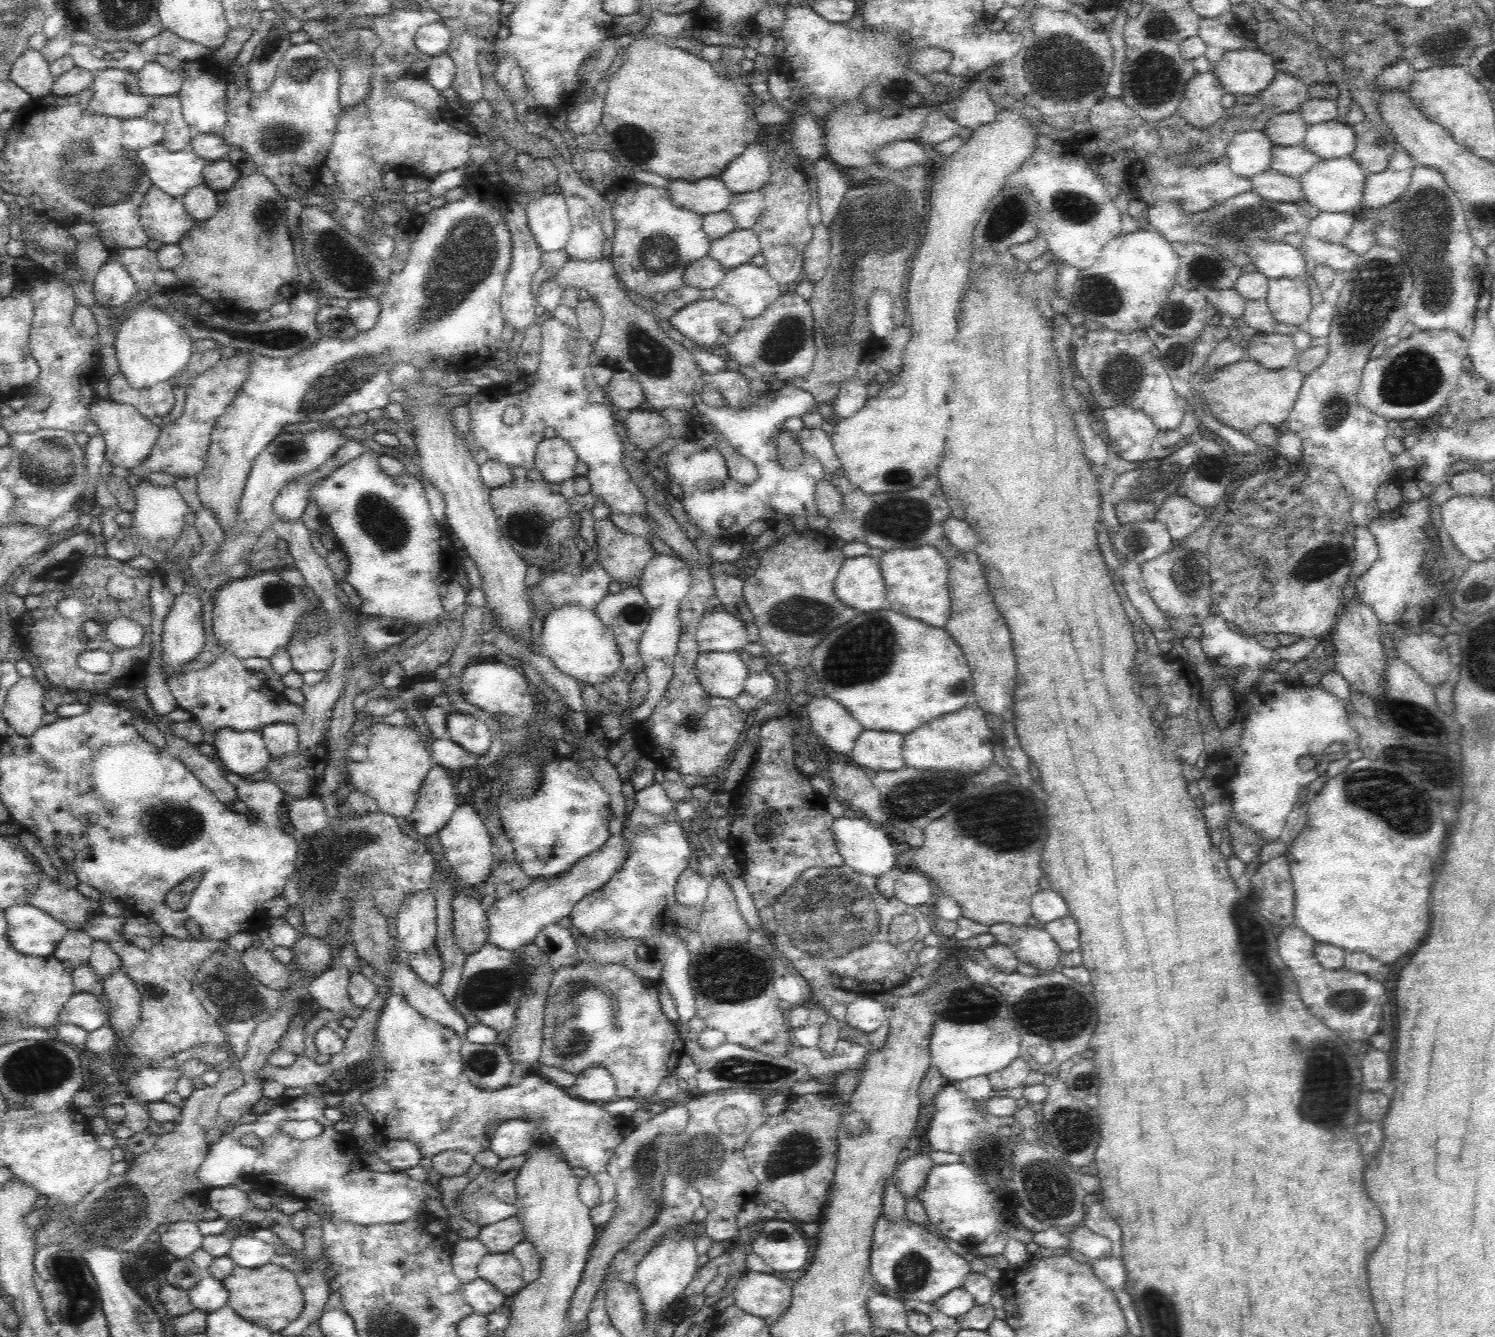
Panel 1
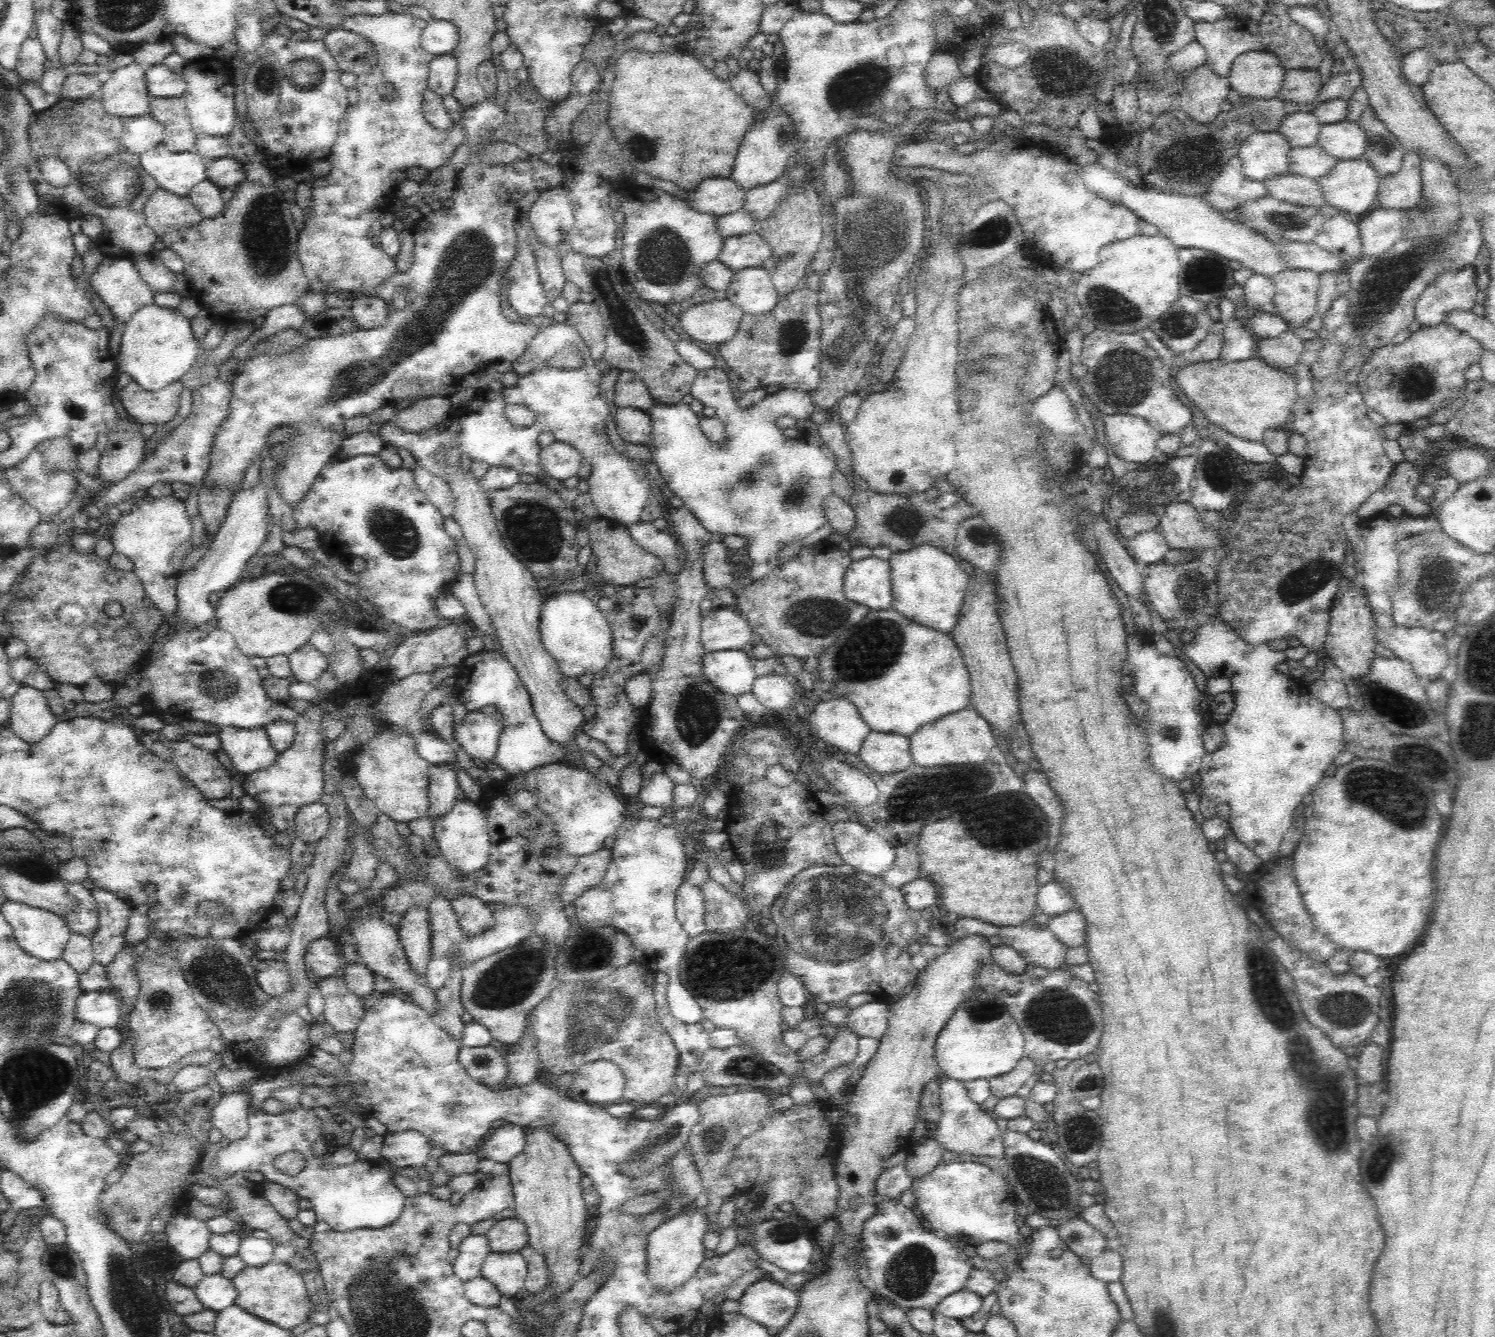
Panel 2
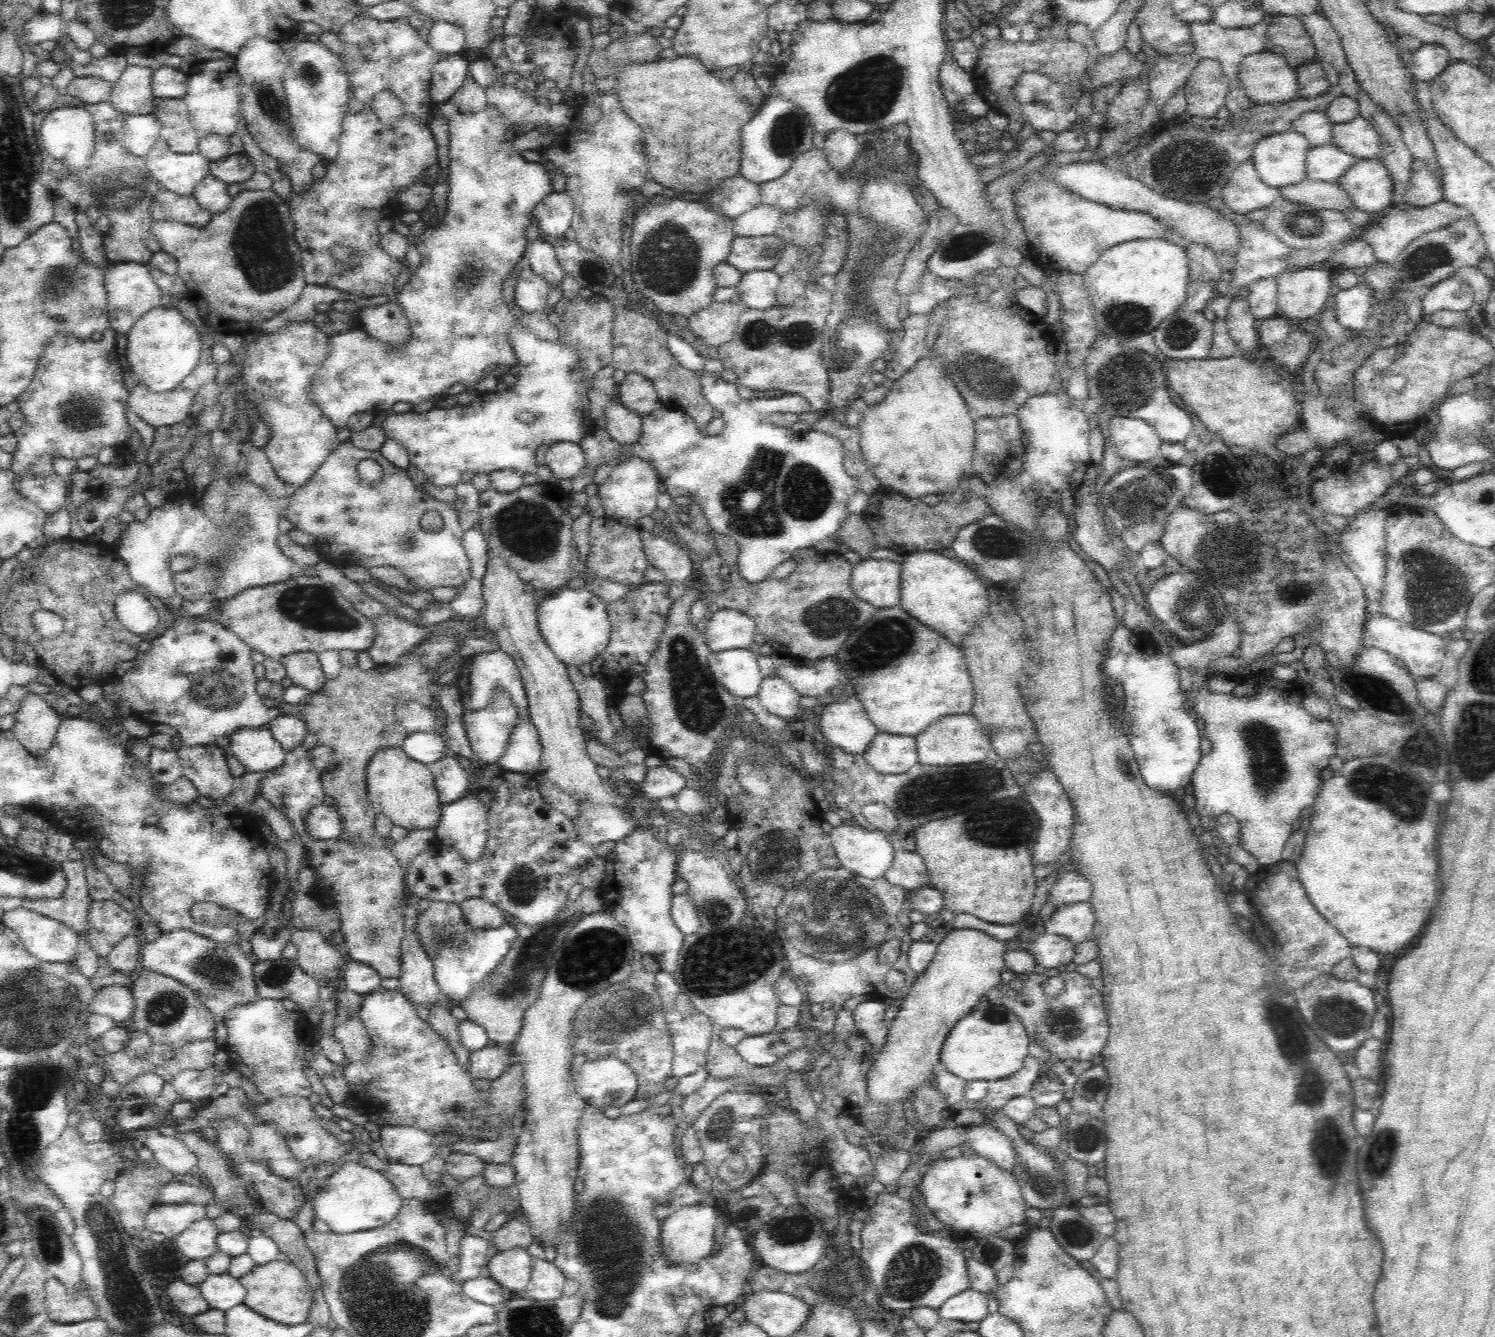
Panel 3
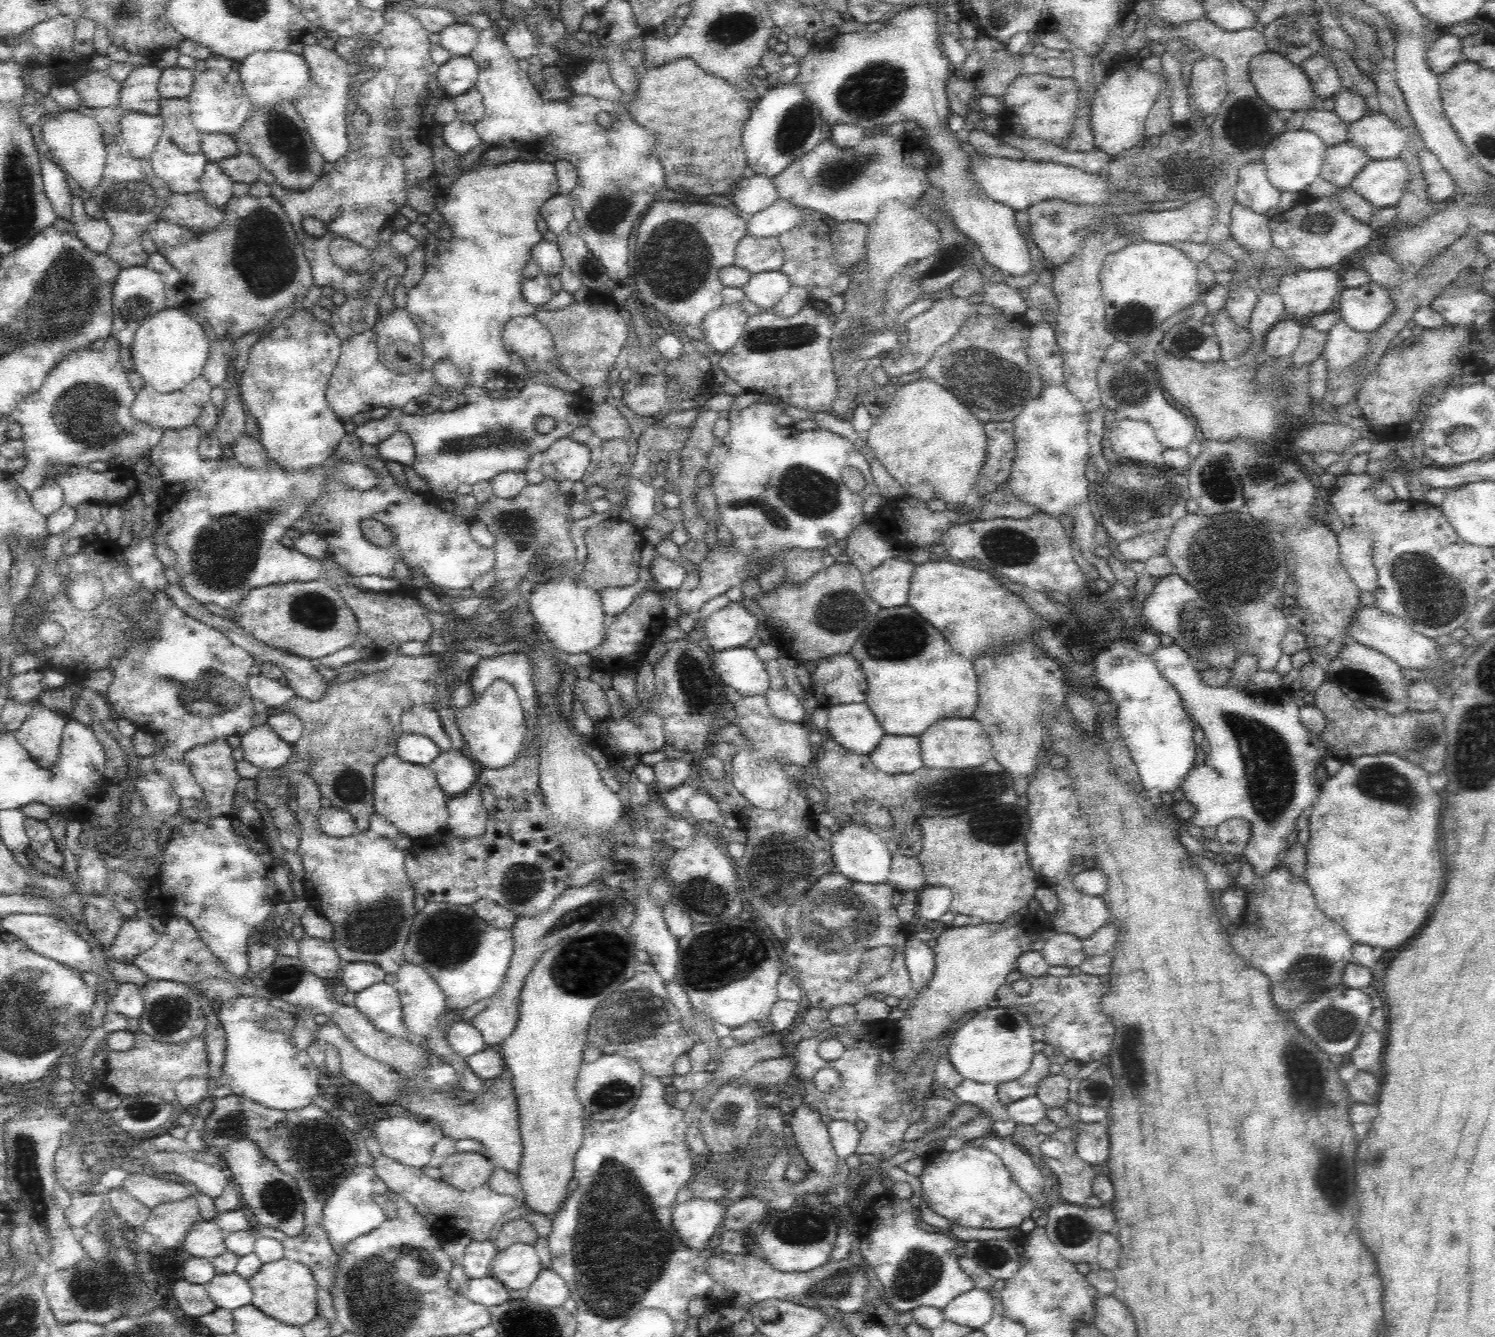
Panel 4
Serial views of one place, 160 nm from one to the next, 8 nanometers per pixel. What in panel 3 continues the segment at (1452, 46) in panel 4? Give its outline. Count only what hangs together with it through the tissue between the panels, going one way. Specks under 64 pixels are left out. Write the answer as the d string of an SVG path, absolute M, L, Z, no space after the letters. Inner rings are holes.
M1424 44L1416 53L1406 55L1406 65L1414 80L1429 83L1450 64L1448 50L1438 44Z

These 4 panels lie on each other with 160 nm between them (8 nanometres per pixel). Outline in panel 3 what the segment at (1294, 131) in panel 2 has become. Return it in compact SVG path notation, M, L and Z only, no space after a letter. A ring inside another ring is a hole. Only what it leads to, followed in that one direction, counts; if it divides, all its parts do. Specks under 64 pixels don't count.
M1308 111L1294 119L1292 130L1302 134L1312 148L1331 143L1332 124L1325 112Z

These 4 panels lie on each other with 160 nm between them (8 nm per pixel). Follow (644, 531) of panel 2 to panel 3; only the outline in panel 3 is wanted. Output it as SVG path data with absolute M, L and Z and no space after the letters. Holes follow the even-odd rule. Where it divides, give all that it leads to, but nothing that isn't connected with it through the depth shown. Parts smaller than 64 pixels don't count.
M653 532L640 533L640 538L648 565L658 568L665 576L664 581L691 583L693 560L682 546Z

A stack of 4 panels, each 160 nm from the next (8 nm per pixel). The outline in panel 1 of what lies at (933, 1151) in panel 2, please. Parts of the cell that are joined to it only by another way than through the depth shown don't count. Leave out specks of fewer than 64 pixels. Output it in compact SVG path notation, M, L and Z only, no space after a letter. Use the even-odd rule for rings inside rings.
M916 1153L898 1164L892 1178L898 1193L902 1193L906 1200L915 1197L918 1190L926 1184L930 1168L934 1165L928 1154Z

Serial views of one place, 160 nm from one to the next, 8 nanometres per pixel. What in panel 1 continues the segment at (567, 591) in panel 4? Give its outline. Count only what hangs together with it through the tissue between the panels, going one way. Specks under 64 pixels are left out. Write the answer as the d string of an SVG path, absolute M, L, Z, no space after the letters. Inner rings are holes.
M576 605L557 608L546 616L541 638L541 653L580 685L603 683L620 668L622 655L613 632L597 618L593 610Z

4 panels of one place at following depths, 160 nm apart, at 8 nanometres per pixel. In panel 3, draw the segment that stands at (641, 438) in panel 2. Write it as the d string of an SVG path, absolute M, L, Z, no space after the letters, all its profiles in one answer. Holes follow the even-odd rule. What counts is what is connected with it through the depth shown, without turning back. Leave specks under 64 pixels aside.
M610 402L605 409L605 428L620 444L632 445L640 440L643 416L626 408L621 402Z

